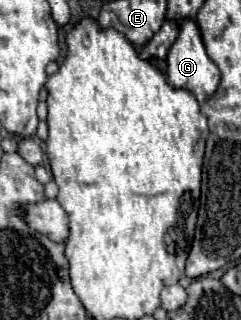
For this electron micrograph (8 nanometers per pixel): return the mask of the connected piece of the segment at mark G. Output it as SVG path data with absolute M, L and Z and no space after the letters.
M185 20L179 28L179 36L175 40L175 44L169 50L167 56L167 80L173 88L185 88L189 92L193 92L197 96L197 102L203 104L207 98L211 98L219 86L219 68L209 60L199 28L195 24L195 20Z

